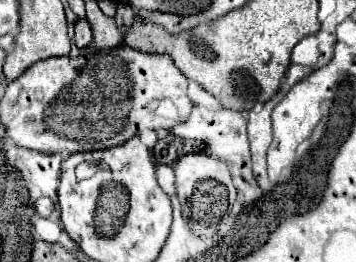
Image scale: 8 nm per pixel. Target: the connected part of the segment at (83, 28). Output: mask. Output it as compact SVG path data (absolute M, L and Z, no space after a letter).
M80 19L78 23L76 23L76 27L74 27L74 33L76 33L76 37L74 37L74 43L78 45L78 47L88 47L90 43L92 43L92 27L90 27L90 23L86 21L86 19Z

